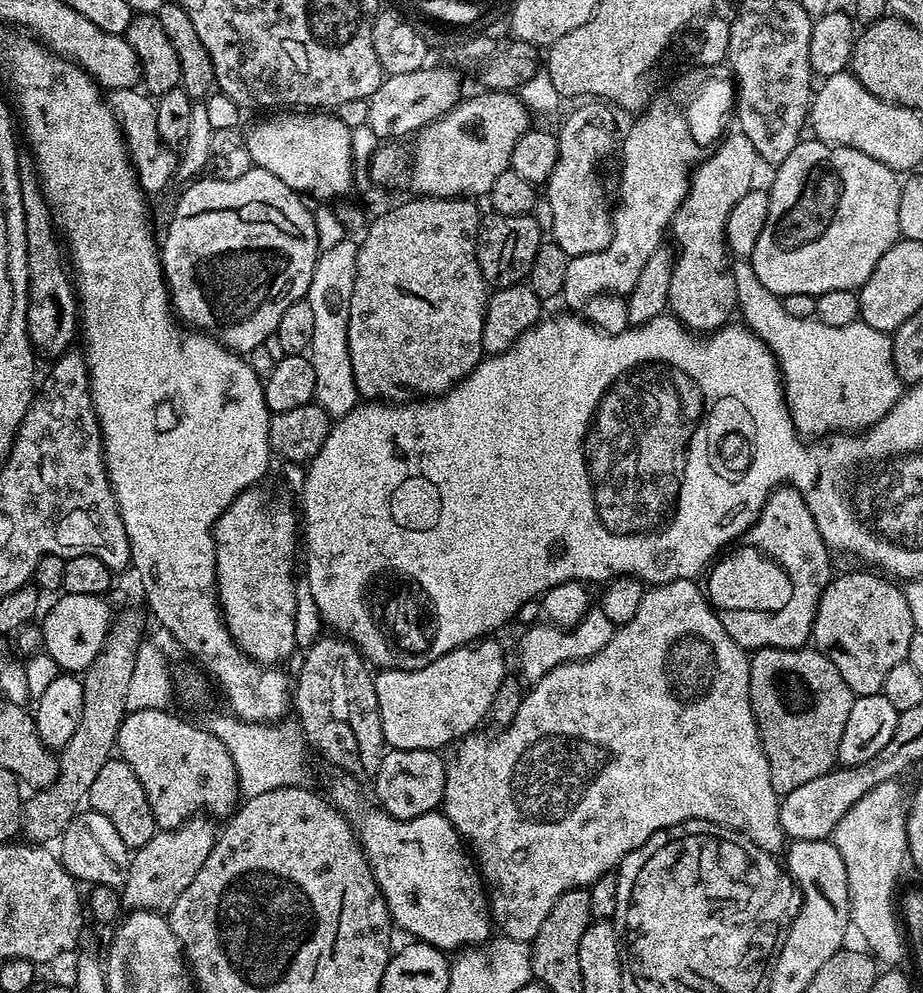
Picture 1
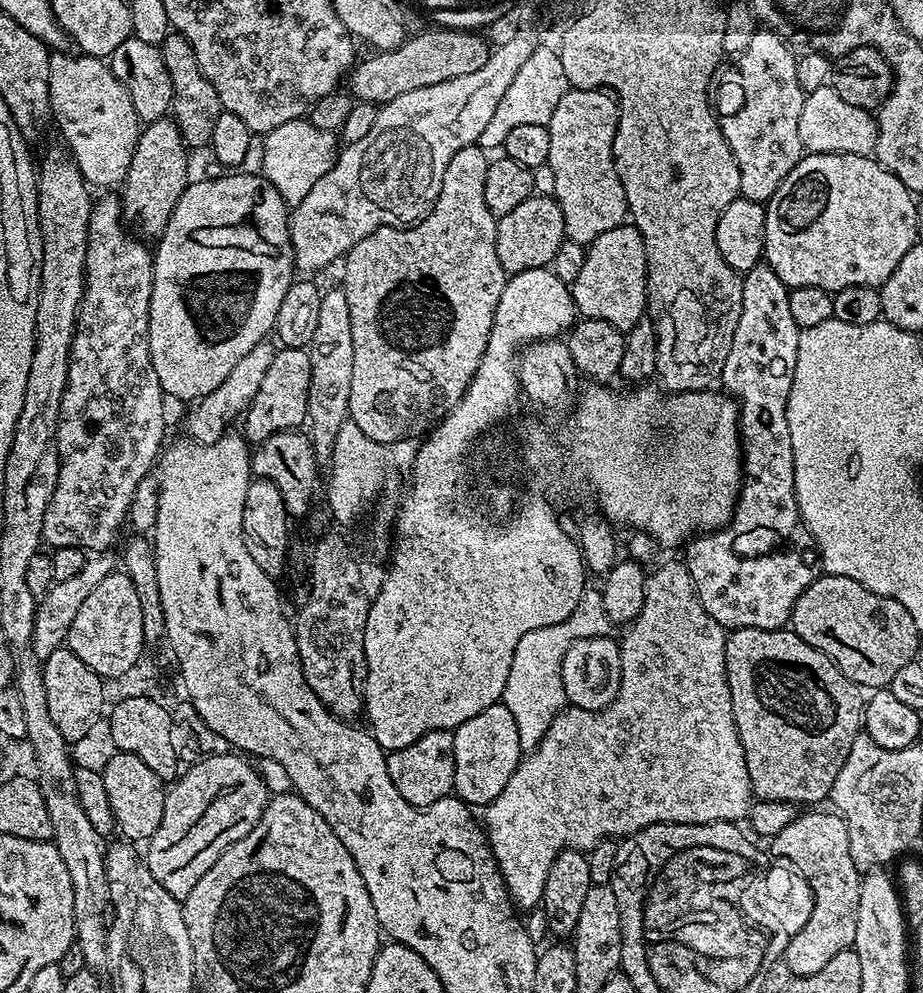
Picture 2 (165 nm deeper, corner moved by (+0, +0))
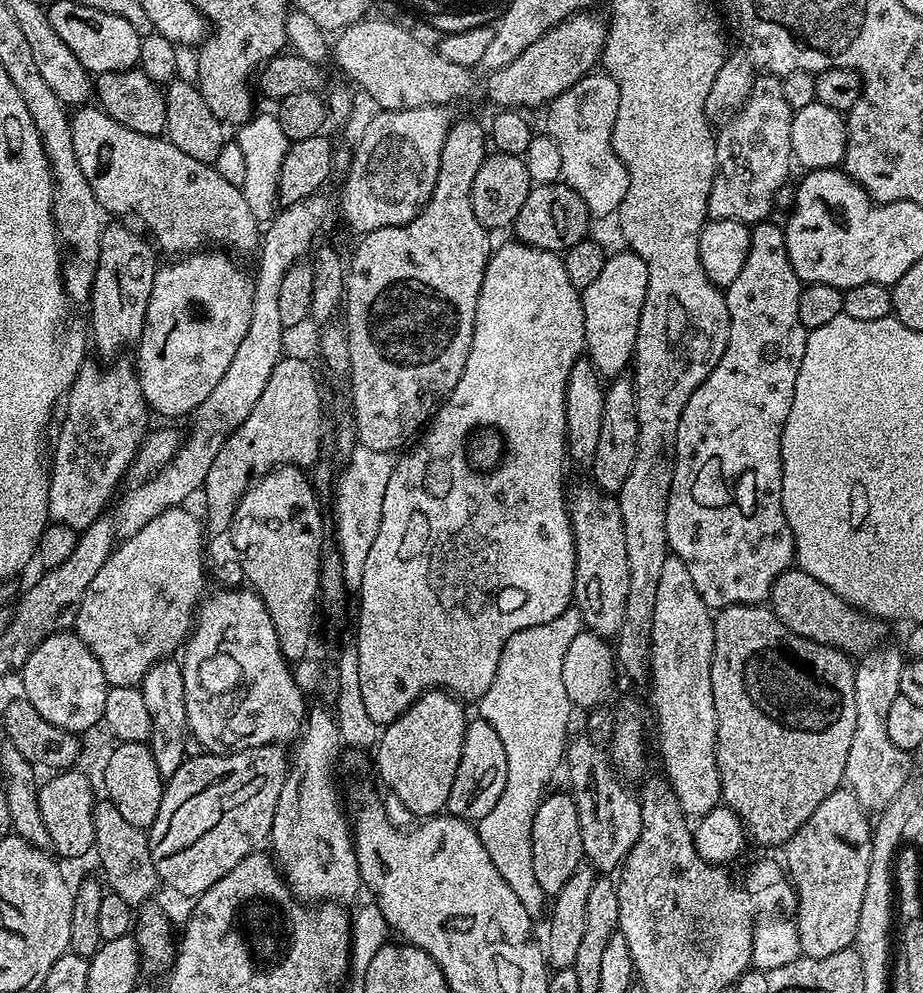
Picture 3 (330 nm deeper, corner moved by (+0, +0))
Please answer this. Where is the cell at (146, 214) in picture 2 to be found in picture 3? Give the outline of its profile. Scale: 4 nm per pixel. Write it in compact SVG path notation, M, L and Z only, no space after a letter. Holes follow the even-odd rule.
M112 222L100 233L100 249L98 250L98 262L96 263L96 273L92 283L92 294L90 305L92 304L92 332L90 328L90 340L96 343L96 352L100 356L105 356L105 361L113 361L123 348L139 345L140 335L146 322L146 310L150 302L150 290L154 290L154 278L158 267L157 249L153 241L147 235L139 231L131 232L128 228L123 228L123 223Z

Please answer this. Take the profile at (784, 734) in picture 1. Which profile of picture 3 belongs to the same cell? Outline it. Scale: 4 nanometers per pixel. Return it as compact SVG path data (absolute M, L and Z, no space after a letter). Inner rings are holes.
M732 604L715 613L714 654L710 666L710 686L714 694L714 714L716 715L716 765L720 771L720 795L723 803L740 816L747 829L747 835L760 844L787 845L788 840L818 810L818 806L830 794L845 783L846 758L850 754L850 742L854 742L854 682L856 670L853 661L845 653L825 644L814 642L794 634L773 614L771 607L758 604Z

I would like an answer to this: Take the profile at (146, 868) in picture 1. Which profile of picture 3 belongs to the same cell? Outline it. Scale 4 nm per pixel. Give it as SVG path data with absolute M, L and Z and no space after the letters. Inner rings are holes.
M263 744L257 748L243 748L241 752L189 755L184 764L174 770L165 783L158 818L147 833L154 870L165 889L173 888L180 896L199 898L214 886L214 882L230 874L230 870L234 870L234 866L247 858L263 840L265 843L269 839L278 798L290 767L284 751L279 744Z

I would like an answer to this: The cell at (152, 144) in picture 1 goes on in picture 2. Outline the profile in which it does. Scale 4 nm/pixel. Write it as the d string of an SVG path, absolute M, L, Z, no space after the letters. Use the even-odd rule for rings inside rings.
M56 50L48 57L48 100L52 104L52 116L60 123L63 143L78 166L84 183L93 189L108 190L111 184L119 185L127 176L142 122L138 114L134 114L134 102L130 102L126 86L114 78L111 67L101 57L67 56L66 53Z

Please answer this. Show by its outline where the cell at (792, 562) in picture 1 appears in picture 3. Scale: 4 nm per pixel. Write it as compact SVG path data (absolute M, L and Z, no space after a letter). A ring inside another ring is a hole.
M757 223L752 228L750 254L738 278L726 286L730 334L726 350L710 374L690 394L678 422L676 461L666 506L666 534L671 555L677 556L690 573L694 590L709 610L732 604L763 605L781 574L793 567L796 543L782 506L782 434L802 358L806 354L809 329L798 322L798 298L802 282L786 254L786 238L779 223Z

